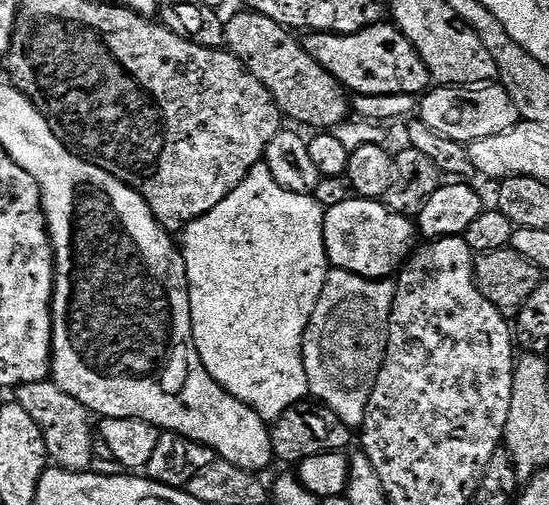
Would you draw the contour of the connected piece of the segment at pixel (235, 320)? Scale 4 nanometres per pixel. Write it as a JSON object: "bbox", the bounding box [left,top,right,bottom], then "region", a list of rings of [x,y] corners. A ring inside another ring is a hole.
{"bbox":[180,163,332,423],"region":[[[259,163],[224,200],[216,203],[216,207],[212,207],[212,211],[208,211],[208,215],[196,219],[180,233],[180,248],[190,284],[192,335],[194,336],[194,346],[200,355],[200,363],[204,363],[208,375],[221,389],[228,391],[236,399],[240,399],[240,403],[252,407],[252,411],[256,411],[256,415],[260,415],[267,423],[277,421],[280,415],[284,415],[284,411],[288,411],[288,407],[307,400],[310,391],[308,375],[304,371],[304,359],[302,358],[302,336],[312,319],[312,311],[320,299],[320,291],[324,291],[326,276],[330,274],[332,268],[325,249],[325,215],[326,210],[322,208],[319,201],[314,200],[311,194],[293,193],[280,187],[280,183],[276,183],[276,179],[272,179],[272,171],[268,171],[266,164]]]}

